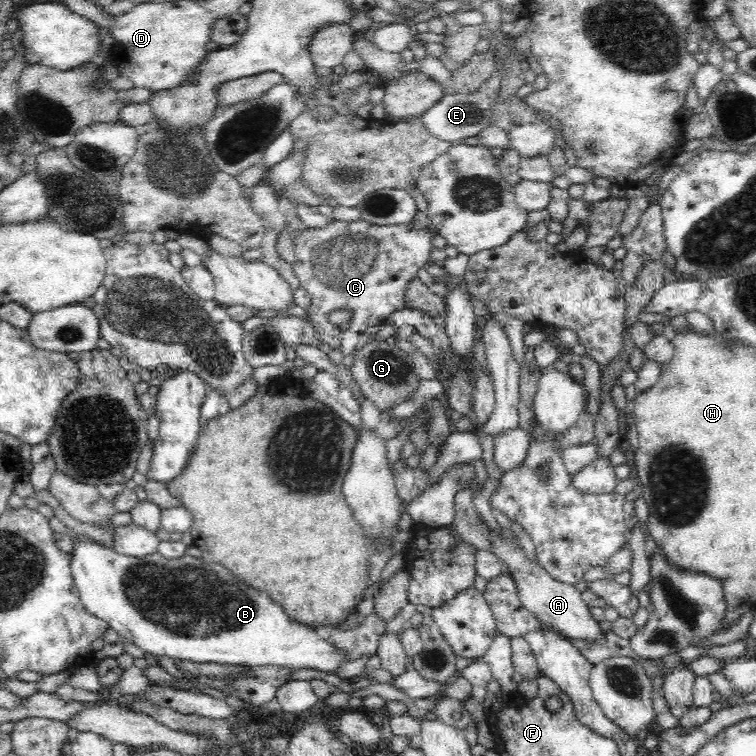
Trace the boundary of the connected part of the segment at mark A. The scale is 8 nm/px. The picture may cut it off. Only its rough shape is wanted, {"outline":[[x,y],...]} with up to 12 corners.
{"outline":[[494,534],[490,552],[508,566],[516,596],[566,639],[604,632],[574,585],[530,564]]}

